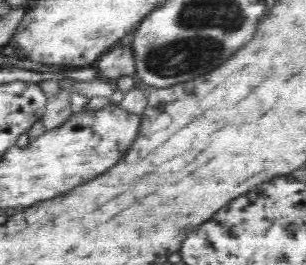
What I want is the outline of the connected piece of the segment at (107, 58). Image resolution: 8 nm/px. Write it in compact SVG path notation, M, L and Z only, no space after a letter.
M129 45L100 55L93 67L97 70L95 79L104 79L113 87L119 77L132 77L134 80L136 77L136 64Z

